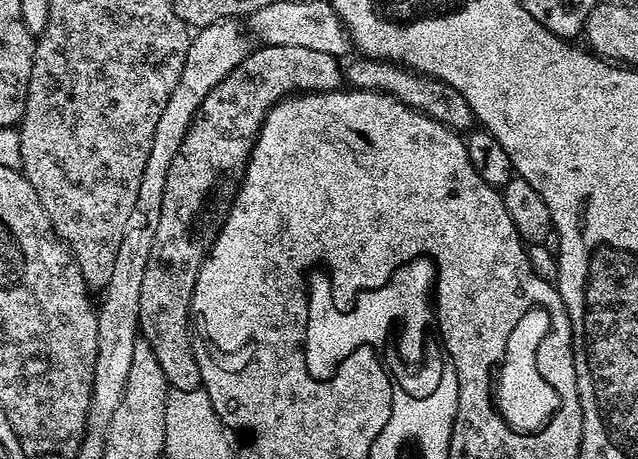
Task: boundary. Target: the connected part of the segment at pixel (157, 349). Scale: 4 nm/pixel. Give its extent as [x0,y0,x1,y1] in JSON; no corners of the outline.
[138,45,342,390]

